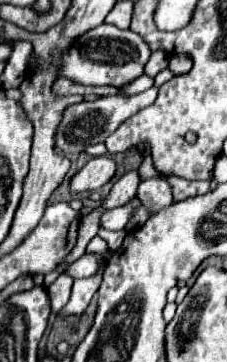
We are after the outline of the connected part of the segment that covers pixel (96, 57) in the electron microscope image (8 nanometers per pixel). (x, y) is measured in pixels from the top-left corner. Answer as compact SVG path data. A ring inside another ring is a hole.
M99 24L89 32L75 38L71 48L63 50L57 60L57 76L69 78L79 84L105 84L105 86L123 86L125 82L135 80L143 74L143 66L149 60L151 50L143 38L131 30L121 30L113 24Z

